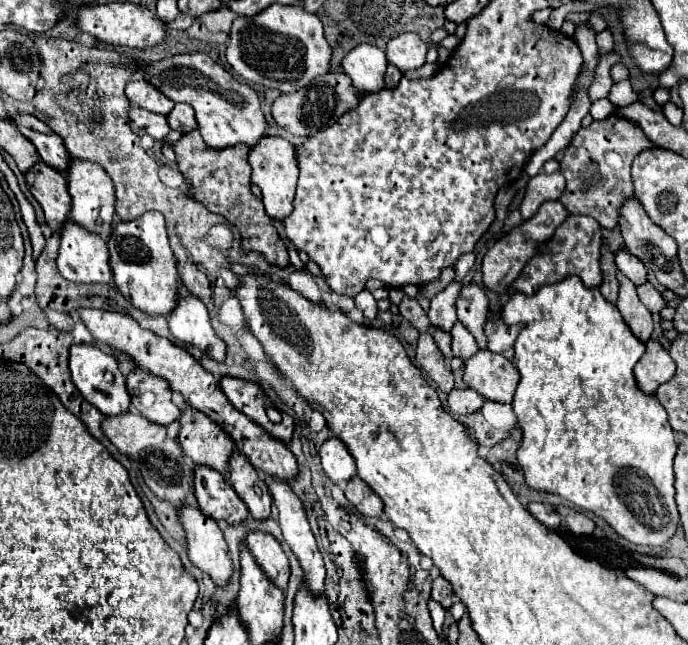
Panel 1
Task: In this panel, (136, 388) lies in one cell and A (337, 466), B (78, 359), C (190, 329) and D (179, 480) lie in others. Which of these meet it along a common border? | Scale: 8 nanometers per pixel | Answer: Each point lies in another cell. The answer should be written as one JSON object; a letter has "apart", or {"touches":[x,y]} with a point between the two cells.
{"A":"apart","B":{"touches":[128,392]},"C":"apart","D":{"touches":[147,418]}}

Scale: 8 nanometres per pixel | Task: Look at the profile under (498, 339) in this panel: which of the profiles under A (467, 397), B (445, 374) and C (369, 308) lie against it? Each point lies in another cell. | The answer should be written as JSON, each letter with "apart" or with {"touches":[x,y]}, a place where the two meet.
{"A":"apart","B":"apart","C":"apart"}

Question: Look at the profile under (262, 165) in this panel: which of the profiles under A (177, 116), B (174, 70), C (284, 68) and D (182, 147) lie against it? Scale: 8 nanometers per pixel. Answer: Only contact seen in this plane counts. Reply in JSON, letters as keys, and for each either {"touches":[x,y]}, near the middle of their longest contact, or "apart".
{"A":"apart","B":{"touches":[257,142]},"C":"apart","D":{"touches":[250,165]}}

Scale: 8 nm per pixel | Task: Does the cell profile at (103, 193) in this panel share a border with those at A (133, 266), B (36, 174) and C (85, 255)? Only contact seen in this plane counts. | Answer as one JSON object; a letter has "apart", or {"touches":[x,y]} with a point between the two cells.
{"A":{"touches":[110,229]},"B":{"touches":[68,194]},"C":{"touches":[86,229]}}

